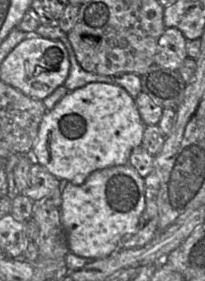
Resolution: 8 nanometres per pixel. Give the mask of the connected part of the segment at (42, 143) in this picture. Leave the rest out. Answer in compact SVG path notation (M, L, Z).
M92 82L69 91L53 109L44 115L32 149L37 162L59 180L67 180L74 185L82 185L88 176L100 169L126 165L132 151L142 145L146 125L142 121L135 99L121 86L102 82Z

